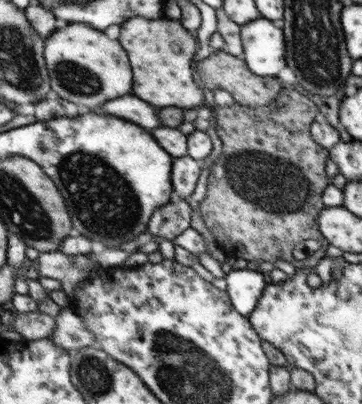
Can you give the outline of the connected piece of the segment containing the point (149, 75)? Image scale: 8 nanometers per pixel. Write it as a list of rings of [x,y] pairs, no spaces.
[[[134,16],[122,24],[120,44],[128,52],[134,70],[132,94],[150,102],[156,108],[176,106],[197,108],[204,104],[204,90],[196,86],[192,74],[192,60],[198,52],[198,38],[181,24],[179,20],[158,18],[148,20]]]

